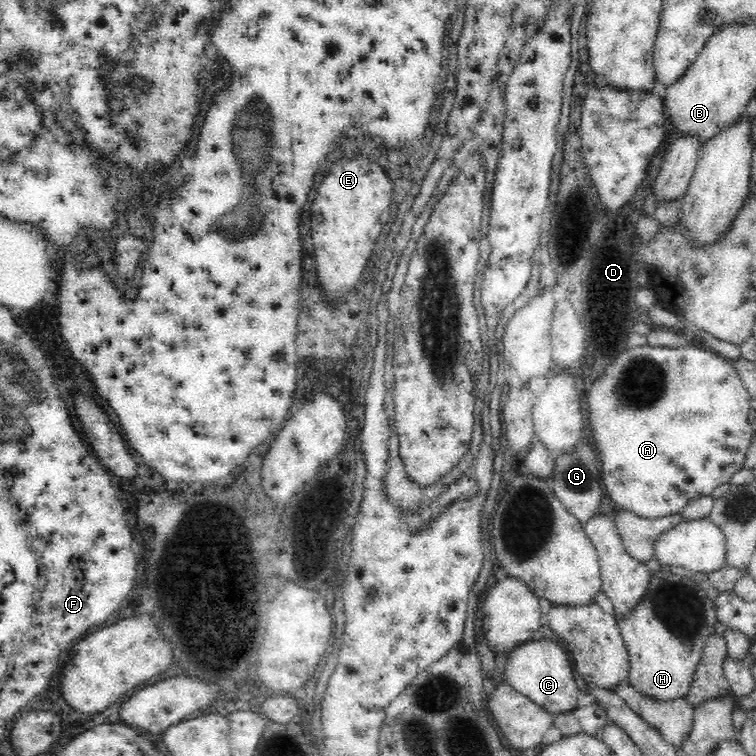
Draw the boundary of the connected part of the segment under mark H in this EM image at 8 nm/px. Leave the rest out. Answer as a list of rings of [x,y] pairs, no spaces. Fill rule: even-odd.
[[[667,569],[652,574],[648,593],[640,605],[636,606],[632,616],[617,620],[630,657],[630,685],[638,694],[655,702],[685,699],[694,684],[696,668],[702,660],[702,654],[708,646],[708,636],[716,633],[716,622],[712,599],[705,594],[703,584],[698,584],[691,575],[674,575]]]

